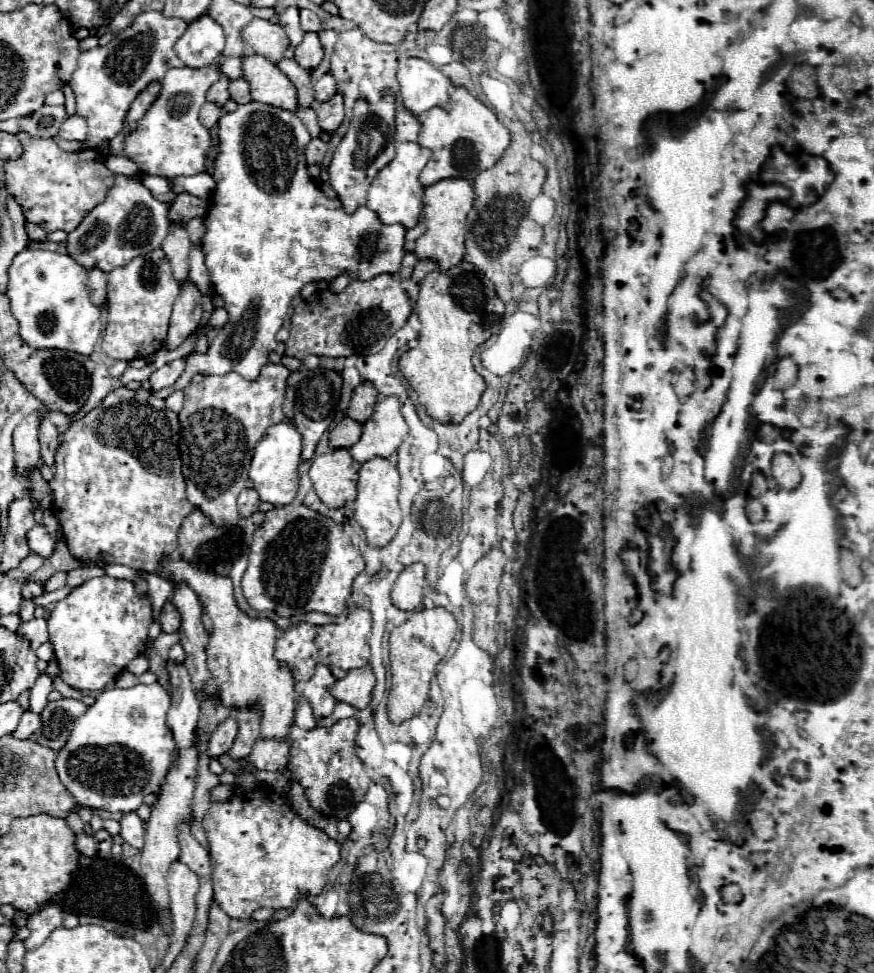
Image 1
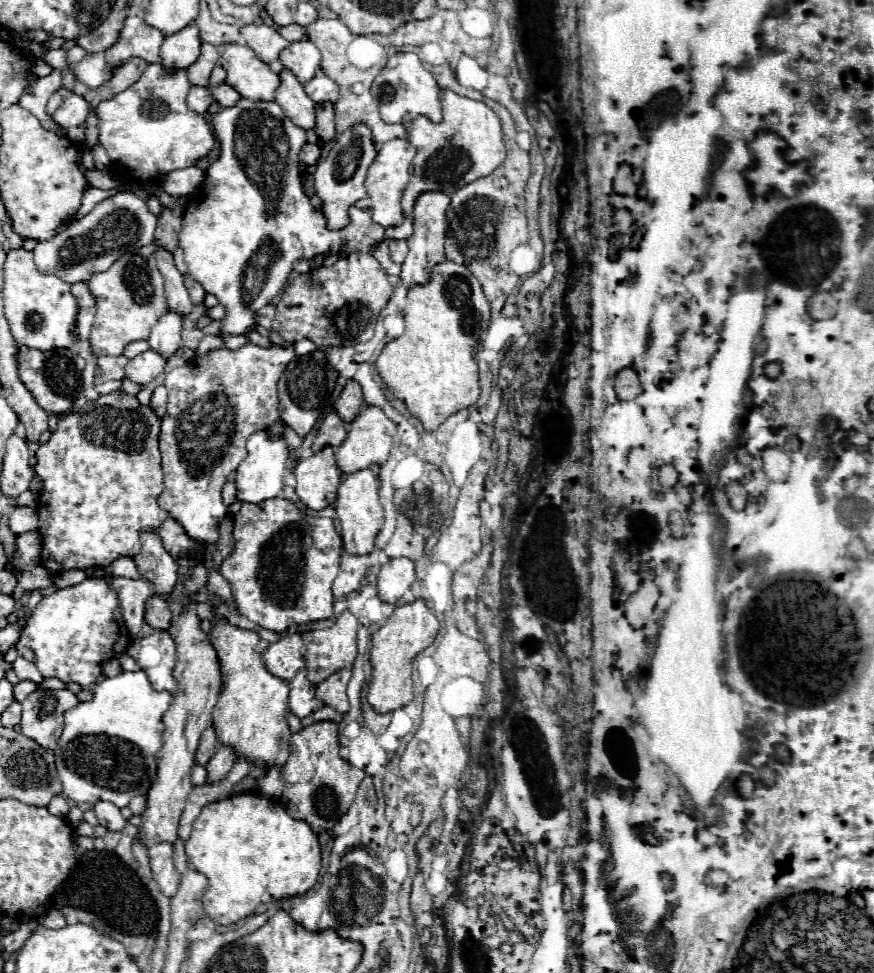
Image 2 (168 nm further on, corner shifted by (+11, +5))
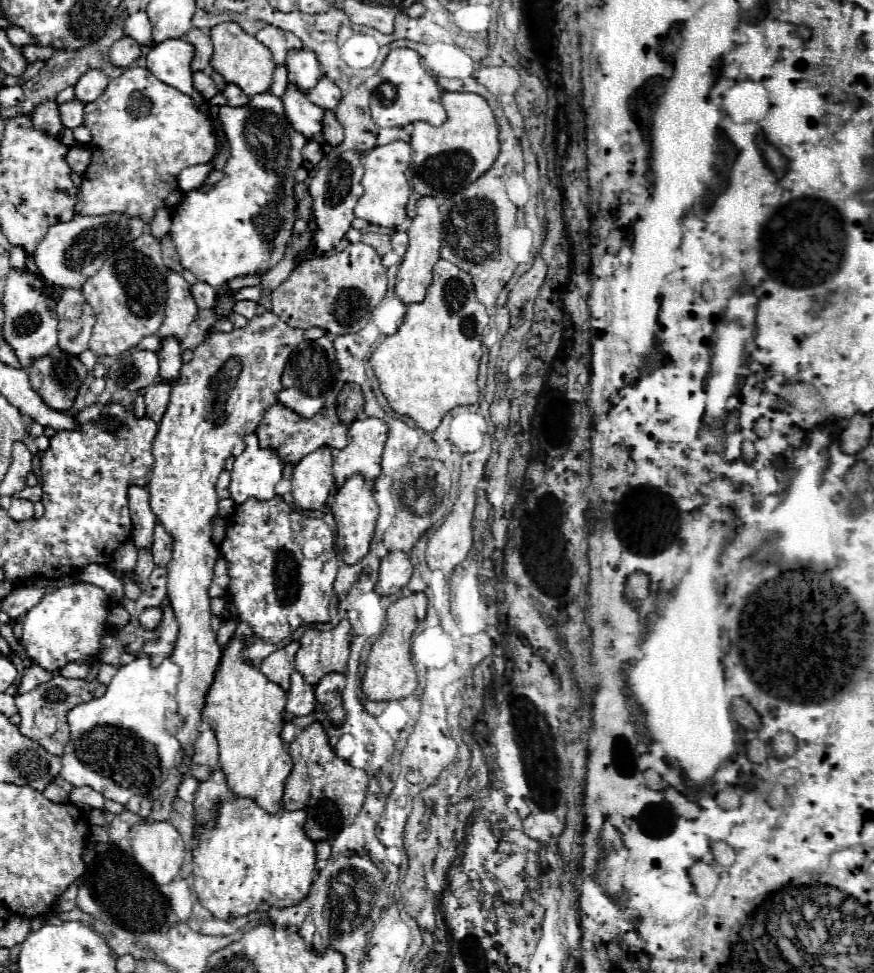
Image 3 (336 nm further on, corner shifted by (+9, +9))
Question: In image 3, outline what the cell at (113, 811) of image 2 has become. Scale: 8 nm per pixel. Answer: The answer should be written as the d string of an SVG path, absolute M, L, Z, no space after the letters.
M81 786L81 788L73 788L73 792L69 794L69 802L75 804L75 806L91 806L91 808L97 808L97 810L103 810L105 808L105 798L91 790L89 786Z

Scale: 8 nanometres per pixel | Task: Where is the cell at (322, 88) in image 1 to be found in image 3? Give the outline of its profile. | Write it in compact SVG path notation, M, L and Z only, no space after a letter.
M321 76L319 82L317 82L317 86L307 92L307 98L313 104L321 106L323 110L335 110L335 106L341 100L341 90L327 76Z

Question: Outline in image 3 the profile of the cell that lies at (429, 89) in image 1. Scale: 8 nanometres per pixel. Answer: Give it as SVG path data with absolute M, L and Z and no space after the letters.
M393 48L385 58L383 66L371 76L365 86L371 90L371 116L373 120L387 126L409 126L417 120L439 126L445 122L445 108L441 106L441 88L421 66L421 58L411 48Z

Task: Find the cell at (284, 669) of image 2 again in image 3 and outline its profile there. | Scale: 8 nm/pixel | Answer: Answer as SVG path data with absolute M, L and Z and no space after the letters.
M291 642L273 654L269 654L259 670L275 684L279 684L283 690L289 690L289 676L295 672L295 654L299 650L299 642Z

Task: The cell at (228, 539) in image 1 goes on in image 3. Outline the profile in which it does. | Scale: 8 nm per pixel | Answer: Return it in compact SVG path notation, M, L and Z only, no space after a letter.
M161 524L155 526L155 536L153 536L153 546L151 546L151 554L157 566L167 566L173 554L173 536L169 536L169 532L165 532L165 528Z

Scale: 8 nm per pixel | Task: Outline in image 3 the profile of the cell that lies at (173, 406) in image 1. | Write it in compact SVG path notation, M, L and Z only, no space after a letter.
M157 382L157 384L151 384L149 388L145 388L145 406L147 406L147 416L153 418L155 422L161 422L165 410L167 410L167 404L169 404L169 392L171 392L171 386L167 382Z

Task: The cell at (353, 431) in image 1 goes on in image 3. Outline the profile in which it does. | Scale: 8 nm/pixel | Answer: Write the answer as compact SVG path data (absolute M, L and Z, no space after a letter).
M275 404L265 412L255 434L259 436L261 448L275 448L279 452L279 458L283 462L291 462L291 464L299 462L303 456L315 452L321 446L331 446L331 448L347 446L347 426L341 424L341 420L337 418L337 412L331 408L323 408L311 420L305 420L305 418L293 414L291 410L287 410L283 404Z

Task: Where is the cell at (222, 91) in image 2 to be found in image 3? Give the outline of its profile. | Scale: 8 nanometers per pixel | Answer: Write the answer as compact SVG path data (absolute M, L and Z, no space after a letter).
M227 84L223 90L223 96L227 98L229 106L245 106L249 102L249 96L245 96L241 88L237 88L235 84Z

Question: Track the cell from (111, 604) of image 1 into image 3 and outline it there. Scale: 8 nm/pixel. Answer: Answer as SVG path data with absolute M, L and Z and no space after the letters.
M77 582L47 592L25 616L23 616L23 646L27 656L49 672L57 672L69 662L91 662L99 656L101 638L111 632L107 616L111 600L103 588Z

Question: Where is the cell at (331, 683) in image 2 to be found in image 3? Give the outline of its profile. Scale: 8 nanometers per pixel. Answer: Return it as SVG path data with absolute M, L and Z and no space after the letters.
M335 672L323 676L319 680L319 684L315 686L315 698L325 708L331 722L337 726L343 724L343 720L345 720L343 700L341 700L343 688L345 688L345 674L335 674Z

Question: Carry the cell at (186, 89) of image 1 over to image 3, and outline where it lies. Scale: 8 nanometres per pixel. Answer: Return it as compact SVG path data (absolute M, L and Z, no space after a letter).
M127 68L119 78L111 80L105 92L91 104L85 104L85 128L91 132L91 164L77 192L77 214L101 216L111 212L127 212L151 222L157 208L165 206L169 190L177 188L177 176L183 168L207 164L217 152L215 130L195 100L173 86L157 80L147 68Z

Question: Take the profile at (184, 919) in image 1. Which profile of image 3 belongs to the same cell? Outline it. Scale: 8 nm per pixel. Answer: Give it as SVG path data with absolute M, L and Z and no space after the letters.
M141 820L139 824L135 824L131 828L131 848L135 854L135 860L139 862L139 866L153 876L153 880L157 884L169 884L173 882L173 878L179 874L179 868L183 864L183 856L185 856L185 846L183 840L179 836L179 832L169 824L169 822L145 822Z

